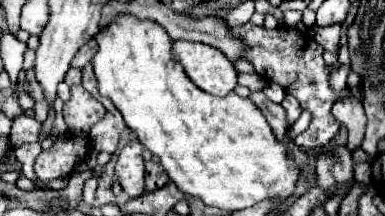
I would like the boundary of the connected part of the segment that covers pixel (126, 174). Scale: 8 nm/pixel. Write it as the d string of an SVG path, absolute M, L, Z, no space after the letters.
M133 140L119 152L115 164L115 176L131 198L137 198L145 192L145 184L143 184L145 166L141 154L143 154L143 146L137 140Z

